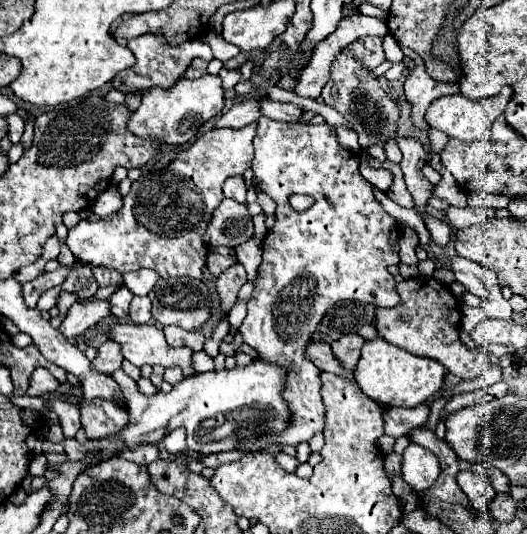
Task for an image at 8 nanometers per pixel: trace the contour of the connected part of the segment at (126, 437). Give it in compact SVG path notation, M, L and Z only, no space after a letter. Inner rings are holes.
M252 359L246 367L232 367L212 373L198 373L196 377L186 377L170 393L158 395L140 395L134 381L118 369L112 379L120 385L124 399L128 403L130 421L128 425L114 437L96 439L92 445L84 447L76 443L76 439L64 441L64 451L68 461L78 461L86 451L98 451L106 457L114 457L120 449L132 449L140 443L158 443L168 431L176 427L186 427L188 447L192 451L210 455L218 451L230 451L238 447L242 437L252 437L254 433L280 433L286 429L286 417L290 417L290 409L286 409L286 401L282 401L282 385L286 385L286 369L278 369L278 365L270 365L270 361ZM222 425L230 425L230 435L224 439L216 439L210 443L210 433Z

